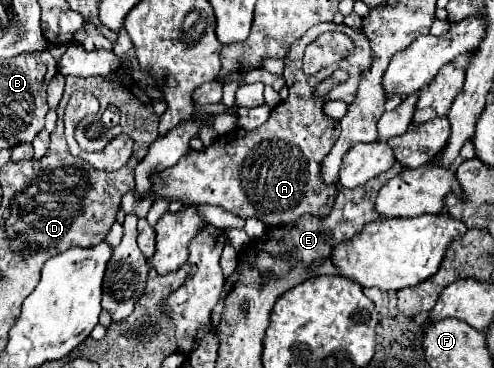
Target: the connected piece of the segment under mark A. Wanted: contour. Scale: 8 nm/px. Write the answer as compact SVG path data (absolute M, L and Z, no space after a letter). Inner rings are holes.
M317 24L309 28L283 58L285 70L283 76L289 84L289 98L271 110L265 126L257 130L235 128L225 136L219 136L203 152L189 152L175 166L153 176L151 192L155 198L169 198L173 202L189 204L213 204L241 218L259 218L267 226L279 226L295 222L301 214L309 212L313 216L325 216L331 212L333 202L339 194L335 184L325 184L321 180L321 162L333 148L339 138L339 124L323 114L325 100L355 98L361 72L369 68L373 56L369 50L369 40L363 32L355 32L345 24ZM340 31L348 34L355 50L341 60L341 68L349 72L349 80L337 84L323 98L315 96L315 86L333 74L333 70L319 70L315 76L305 76L301 72L301 58L307 48L319 34Z

